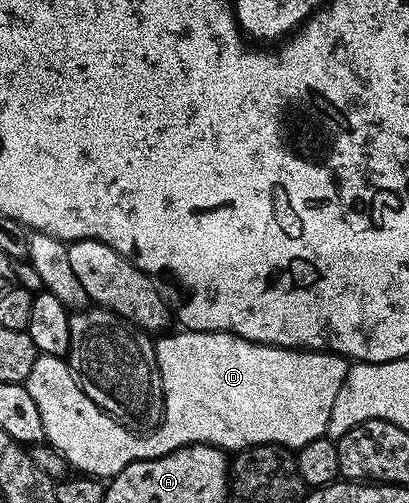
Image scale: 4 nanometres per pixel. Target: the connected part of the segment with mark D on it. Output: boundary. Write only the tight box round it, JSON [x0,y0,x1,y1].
[25,331,349,479]

